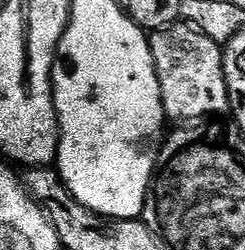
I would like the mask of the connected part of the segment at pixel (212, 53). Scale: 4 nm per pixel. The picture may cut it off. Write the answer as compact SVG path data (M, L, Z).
M186 24L170 25L150 35L149 49L159 78L160 96L168 121L179 124L211 118L229 107L222 47Z

